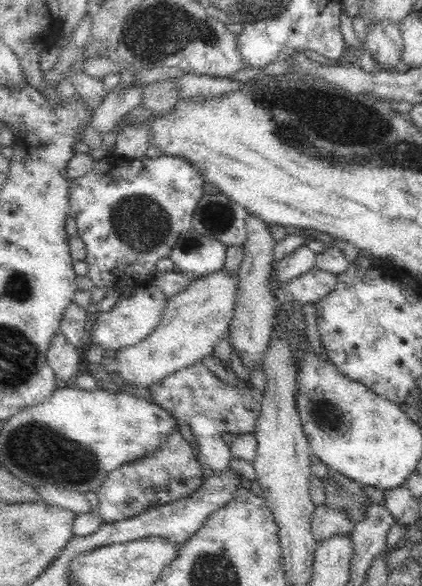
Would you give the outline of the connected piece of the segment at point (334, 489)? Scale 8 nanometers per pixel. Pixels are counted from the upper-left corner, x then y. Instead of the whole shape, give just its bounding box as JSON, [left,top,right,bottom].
[318,471,369,524]

